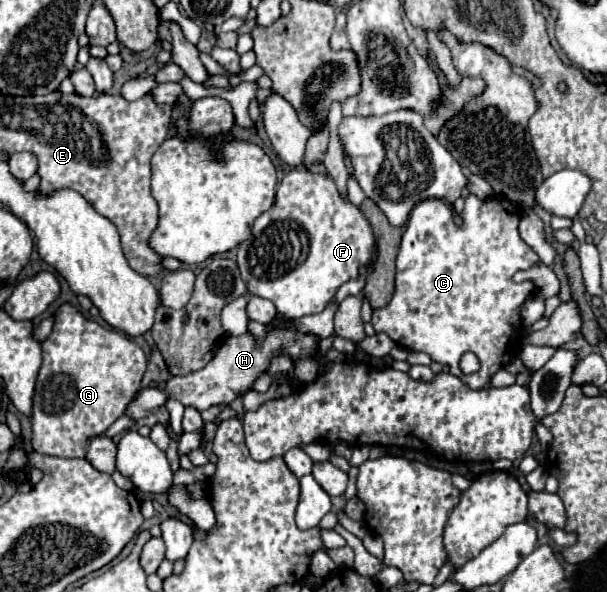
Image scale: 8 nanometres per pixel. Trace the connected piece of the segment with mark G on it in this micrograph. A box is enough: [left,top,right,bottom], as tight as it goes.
[32,304,146,458]

